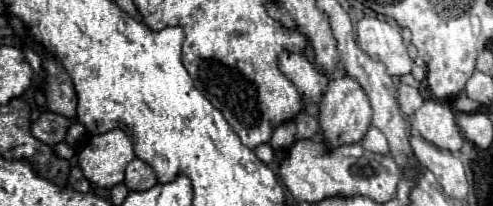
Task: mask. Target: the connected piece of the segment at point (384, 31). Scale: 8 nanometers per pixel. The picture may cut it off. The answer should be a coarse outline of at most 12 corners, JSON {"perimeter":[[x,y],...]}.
{"perimeter":[[359,20],[357,44],[391,76],[409,74],[399,26]]}

